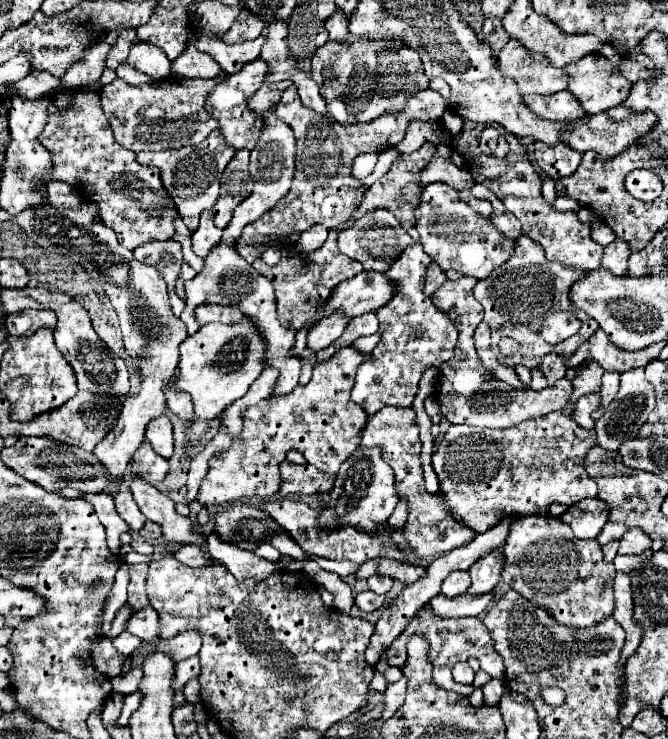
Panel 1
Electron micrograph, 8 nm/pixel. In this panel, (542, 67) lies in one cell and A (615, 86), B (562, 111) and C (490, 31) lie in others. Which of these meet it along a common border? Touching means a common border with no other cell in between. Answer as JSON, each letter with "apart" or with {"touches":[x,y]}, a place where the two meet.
{"A":{"touches":[567,78]},"B":{"touches":[544,94]},"C":{"touches":[502,48]}}

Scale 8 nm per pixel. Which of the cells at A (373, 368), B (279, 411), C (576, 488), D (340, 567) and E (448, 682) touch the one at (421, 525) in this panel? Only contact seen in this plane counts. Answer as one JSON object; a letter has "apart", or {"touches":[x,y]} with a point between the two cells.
{"A":{"touches":[389,405]},"B":{"touches":[360,431]},"C":{"touches":[455,514]},"D":"apart","E":"apart"}

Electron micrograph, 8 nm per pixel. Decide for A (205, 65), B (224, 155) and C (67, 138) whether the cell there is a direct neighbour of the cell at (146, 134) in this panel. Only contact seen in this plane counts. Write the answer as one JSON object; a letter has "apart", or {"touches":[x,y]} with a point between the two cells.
{"A":{"touches":[195,77]},"B":{"touches":[178,147]},"C":{"touches":[110,126]}}

